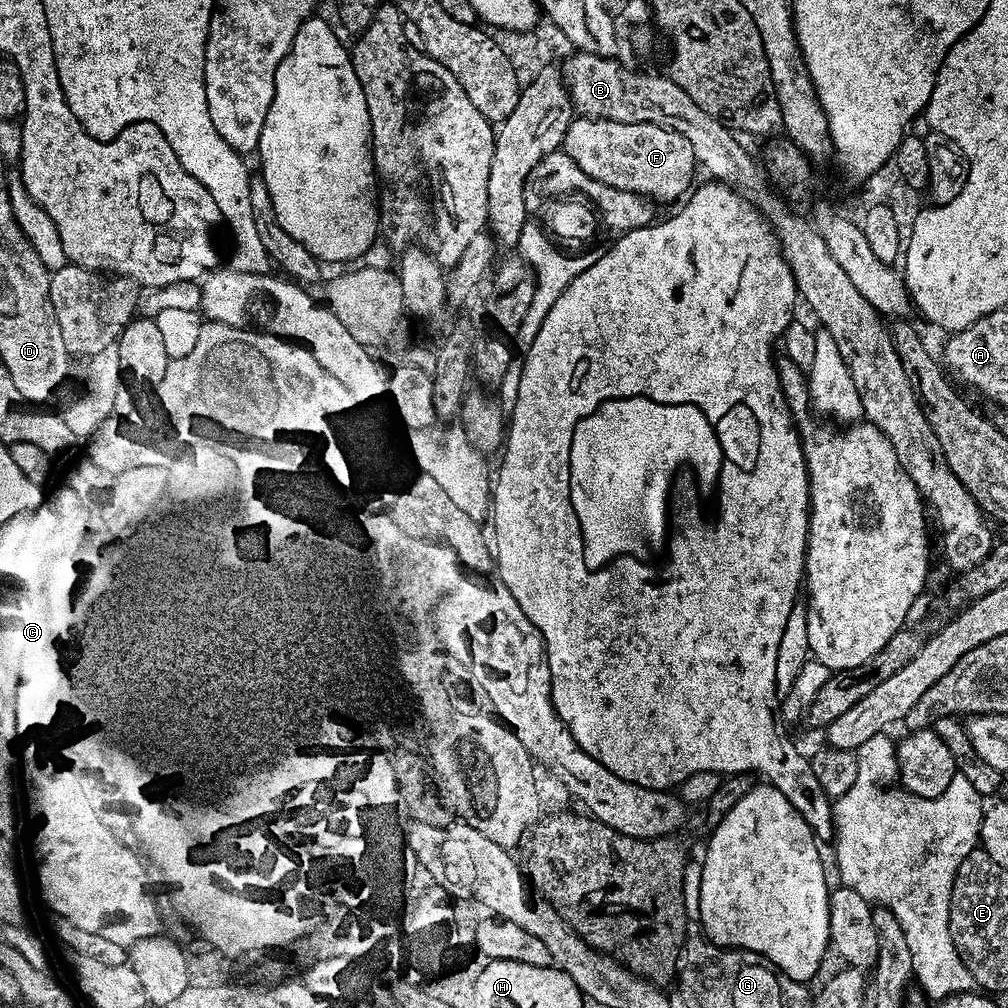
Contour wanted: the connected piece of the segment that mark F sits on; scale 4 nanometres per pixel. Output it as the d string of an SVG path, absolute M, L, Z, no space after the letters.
M580 114L566 130L562 152L576 163L575 167L579 171L585 172L592 180L620 190L640 192L643 196L660 202L679 201L693 187L692 179L698 173L690 142L686 142L682 134L678 134L673 128L665 128L663 124L614 122Z

